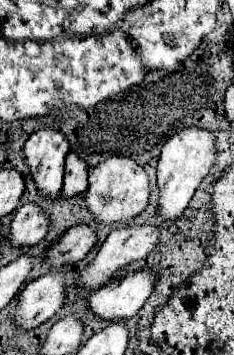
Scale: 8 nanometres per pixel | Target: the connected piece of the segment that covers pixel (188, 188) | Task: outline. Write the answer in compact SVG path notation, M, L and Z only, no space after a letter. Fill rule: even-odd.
M190 127L188 131L180 131L178 135L174 135L172 139L168 139L164 143L162 155L158 159L158 169L156 169L158 191L160 191L156 213L164 223L176 221L182 215L182 211L188 207L188 201L192 199L196 187L208 175L208 169L212 167L214 159L216 159L216 149L214 149L212 131Z

